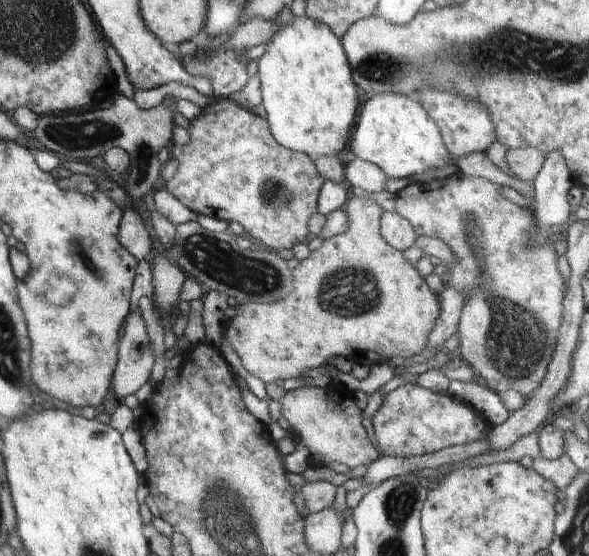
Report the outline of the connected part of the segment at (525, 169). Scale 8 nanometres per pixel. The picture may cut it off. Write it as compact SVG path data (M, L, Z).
M528 145L528 147L508 148L506 161L508 161L508 169L516 177L532 184L542 169L545 158L542 151Z

